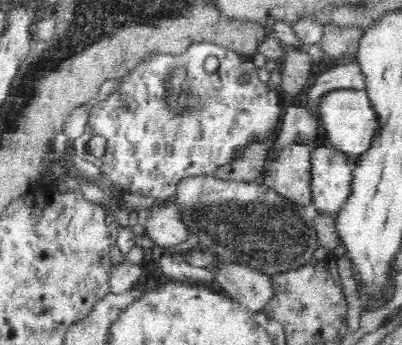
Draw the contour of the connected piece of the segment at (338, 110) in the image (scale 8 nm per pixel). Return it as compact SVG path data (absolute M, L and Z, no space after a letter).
M365 90L331 91L321 99L315 113L322 121L324 134L331 148L343 151L352 161L359 161L369 149L373 148L379 129L381 129L379 114L375 113L373 102Z

